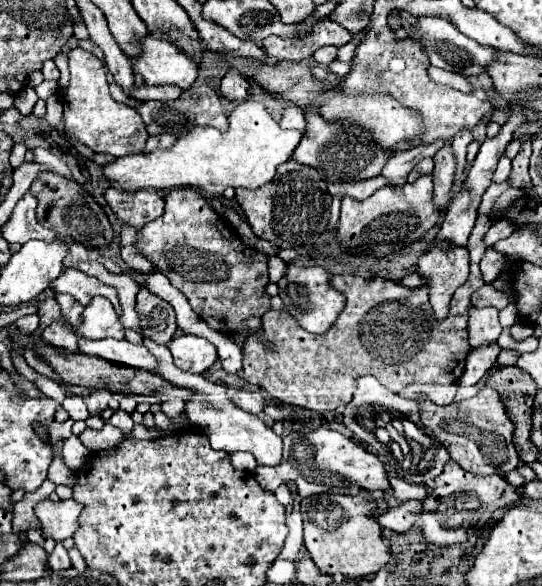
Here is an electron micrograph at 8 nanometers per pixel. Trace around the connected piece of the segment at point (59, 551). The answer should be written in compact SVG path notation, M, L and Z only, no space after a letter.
M57 544L53 554L49 556L49 568L53 570L65 570L65 568L71 568L71 558L67 554L67 550L63 548L63 544Z

